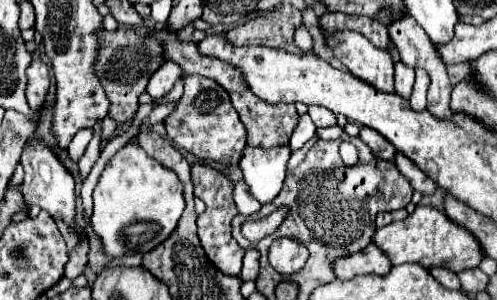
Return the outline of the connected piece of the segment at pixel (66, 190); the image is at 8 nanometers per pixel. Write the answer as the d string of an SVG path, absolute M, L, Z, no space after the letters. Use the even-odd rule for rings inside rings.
M35 144L35 146L23 150L21 164L25 168L25 180L21 184L25 204L29 208L39 206L41 210L49 212L53 218L61 218L61 220L69 222L69 226L75 226L75 220L73 220L73 216L75 216L75 180L65 170L65 166L57 160L57 156L43 144Z

